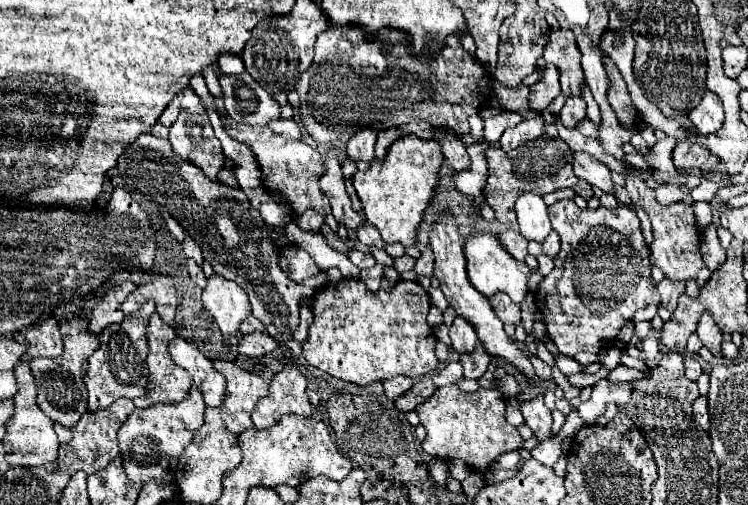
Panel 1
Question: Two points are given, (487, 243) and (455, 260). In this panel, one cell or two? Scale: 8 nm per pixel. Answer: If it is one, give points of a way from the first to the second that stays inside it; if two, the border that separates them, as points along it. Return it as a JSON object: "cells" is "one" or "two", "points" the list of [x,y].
{"cells":"two","points":[[464,243],[466,273],[468,279],[472,282],[472,287],[475,288],[477,292],[480,292],[480,295],[483,295],[484,297],[490,299]]}

